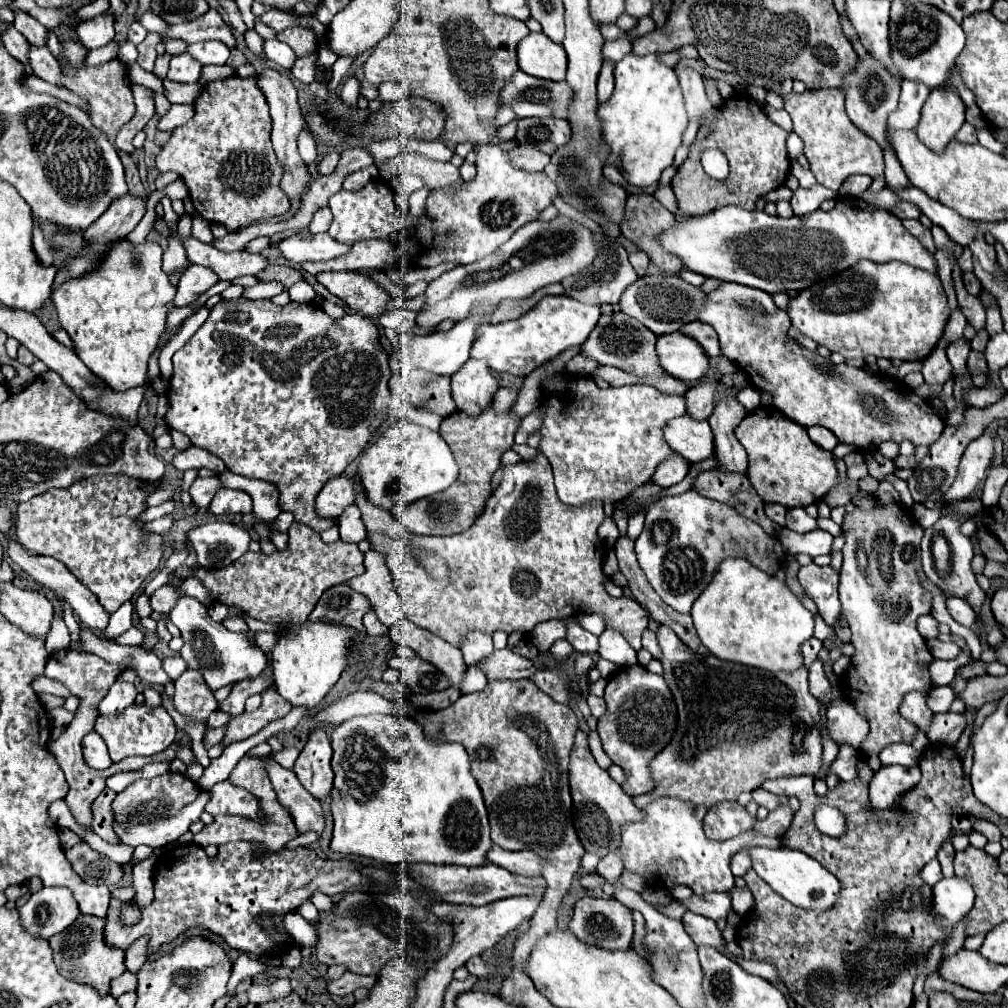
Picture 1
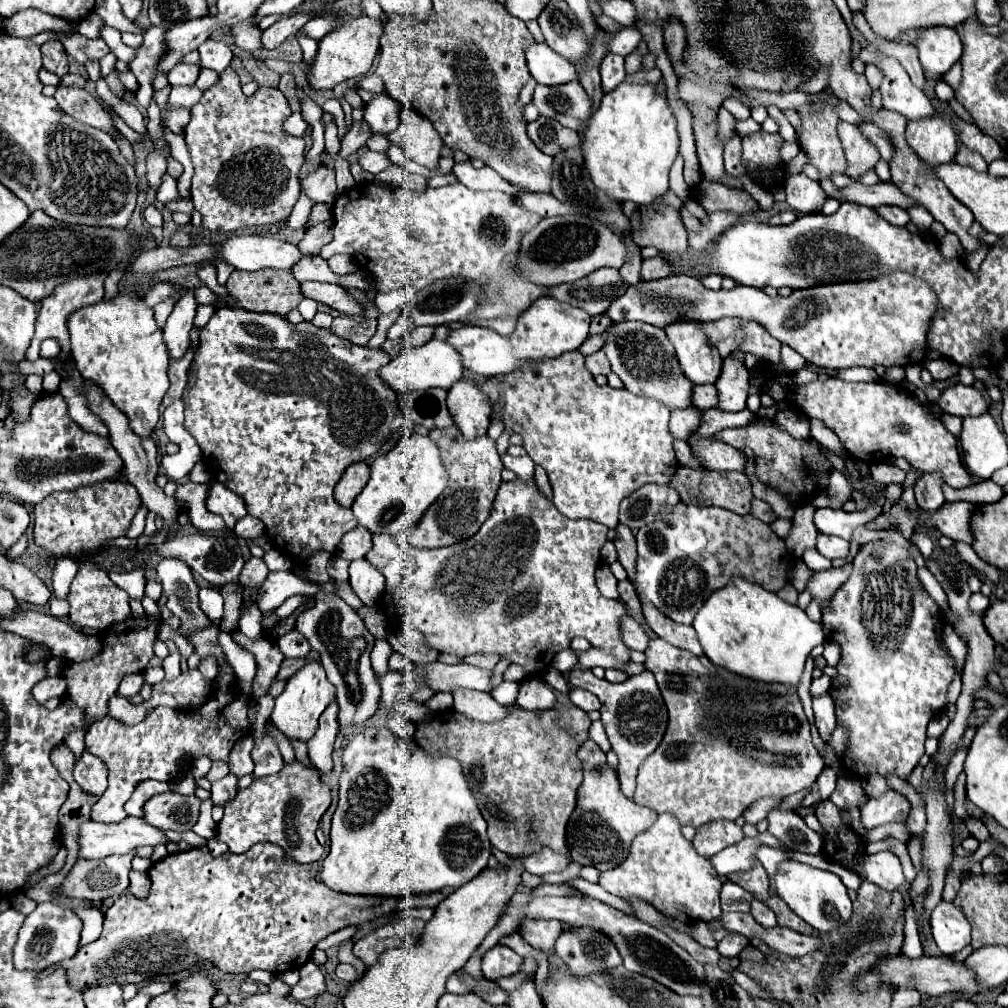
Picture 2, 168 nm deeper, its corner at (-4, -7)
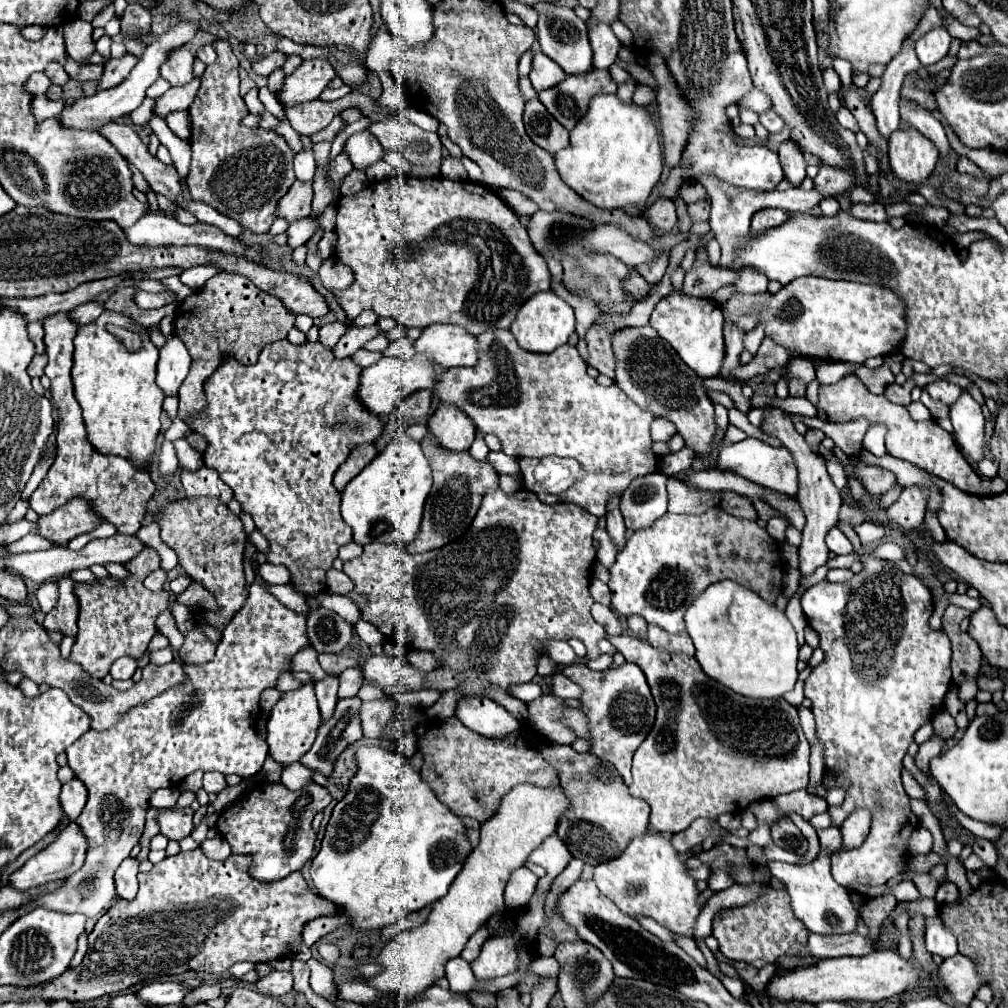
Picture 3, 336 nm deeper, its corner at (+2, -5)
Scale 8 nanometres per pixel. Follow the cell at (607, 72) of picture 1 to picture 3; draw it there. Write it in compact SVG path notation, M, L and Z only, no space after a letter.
M606 24L592 26L588 36L590 36L592 52L594 52L594 68L608 70L616 62L616 56L618 56L618 48L620 48L618 38L614 36L612 28Z

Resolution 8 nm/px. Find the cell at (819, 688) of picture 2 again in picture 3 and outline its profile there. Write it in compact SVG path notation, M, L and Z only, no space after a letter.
M798 680L796 682L796 686L794 686L794 690L790 692L790 694L786 694L784 696L792 706L800 706L802 704L802 700L804 700L804 682L802 680Z

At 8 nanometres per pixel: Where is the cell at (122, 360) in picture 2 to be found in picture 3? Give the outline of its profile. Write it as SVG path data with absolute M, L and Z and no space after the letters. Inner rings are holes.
M104 310L94 322L82 324L74 336L72 382L74 396L86 422L88 440L98 452L124 456L138 468L150 466L156 448L156 436L160 432L164 394L156 384L156 362L158 348L152 344L148 330L112 310ZM108 324L138 332L142 338L142 348L128 352L126 346L106 330Z

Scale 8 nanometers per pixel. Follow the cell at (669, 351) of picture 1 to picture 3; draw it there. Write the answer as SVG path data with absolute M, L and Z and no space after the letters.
M670 292L664 296L652 316L650 326L676 350L676 354L700 376L714 378L718 376L724 360L724 338L722 338L722 310L714 300L692 298L682 292Z

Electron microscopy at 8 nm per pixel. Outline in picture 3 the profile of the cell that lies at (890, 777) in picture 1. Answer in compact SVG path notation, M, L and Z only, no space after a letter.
M858 808L854 810L842 824L842 838L844 838L844 846L848 848L858 848L870 830L870 822L872 822L872 814L866 808Z

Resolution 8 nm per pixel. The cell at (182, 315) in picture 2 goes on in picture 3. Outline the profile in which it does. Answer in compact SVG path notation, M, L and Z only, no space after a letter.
M170 334L166 338L166 344L160 348L158 376L156 376L156 384L164 390L166 396L178 392L180 384L184 382L184 378L188 374L190 362L192 362L192 358L190 358L184 342L176 334Z

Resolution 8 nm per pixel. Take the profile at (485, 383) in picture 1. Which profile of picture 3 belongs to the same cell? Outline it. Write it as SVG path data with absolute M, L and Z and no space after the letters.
M440 404L428 422L428 430L448 450L468 450L476 438L476 426L450 404Z

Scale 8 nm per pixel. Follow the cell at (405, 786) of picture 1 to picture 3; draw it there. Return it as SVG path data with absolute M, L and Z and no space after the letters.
M360 744L360 746L356 748L354 760L356 760L358 770L356 770L356 774L352 776L352 780L350 780L350 784L348 784L346 796L344 796L344 798L334 806L334 810L332 810L332 816L330 816L330 822L328 822L328 826L326 826L326 834L324 834L320 852L318 852L318 856L316 856L316 858L312 860L312 864L310 864L310 878L312 878L314 888L316 888L316 892L318 892L320 896L324 896L326 900L338 904L340 912L346 914L346 916L350 916L354 928L358 928L358 930L380 930L380 928L384 928L384 926L388 926L388 924L392 924L392 922L402 920L408 912L420 910L420 908L424 908L426 904L432 904L432 902L436 902L438 898L442 898L442 896L448 892L452 880L454 880L454 878L458 876L458 872L462 870L462 866L464 866L468 854L472 852L472 844L468 842L466 826L462 824L462 820L460 820L454 812L450 812L446 804L442 804L442 802L436 798L434 790L430 790L428 782L422 778L422 774L420 774L416 768L412 768L412 764L410 764L408 760L402 760L402 758L400 758L396 752L392 752L392 750L386 750L386 748L382 748L382 746L368 746L368 744Z

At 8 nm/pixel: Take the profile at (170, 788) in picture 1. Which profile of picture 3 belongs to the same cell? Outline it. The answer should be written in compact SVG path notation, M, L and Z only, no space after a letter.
M190 806L180 810L160 810L156 814L156 822L160 826L160 832L170 840L180 840L192 832L192 814L194 810Z

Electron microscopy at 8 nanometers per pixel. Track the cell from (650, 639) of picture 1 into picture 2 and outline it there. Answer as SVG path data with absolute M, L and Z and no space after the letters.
M624 616L618 626L620 626L622 642L624 642L628 648L632 648L632 650L644 652L644 648L648 646L648 636L646 636L644 630L640 628L640 624L638 624L632 616Z

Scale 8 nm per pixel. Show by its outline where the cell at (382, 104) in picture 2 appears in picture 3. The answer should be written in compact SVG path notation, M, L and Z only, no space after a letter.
M362 130L354 136L350 136L346 140L346 148L344 148L354 164L354 168L364 170L366 166L378 162L384 154L384 148L380 146L378 138L374 138L374 134L370 134L370 130Z

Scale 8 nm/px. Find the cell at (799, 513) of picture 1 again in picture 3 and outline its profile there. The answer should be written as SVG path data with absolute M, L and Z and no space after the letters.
M855 553L848 555L840 555L833 559L829 559L828 567L829 569L835 568L850 568L850 566L856 561L859 560L860 556Z

